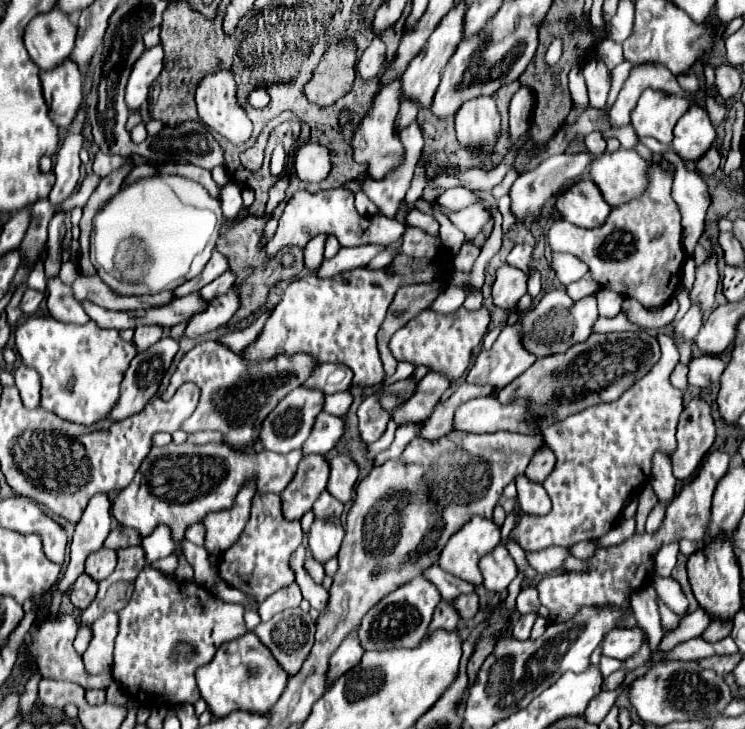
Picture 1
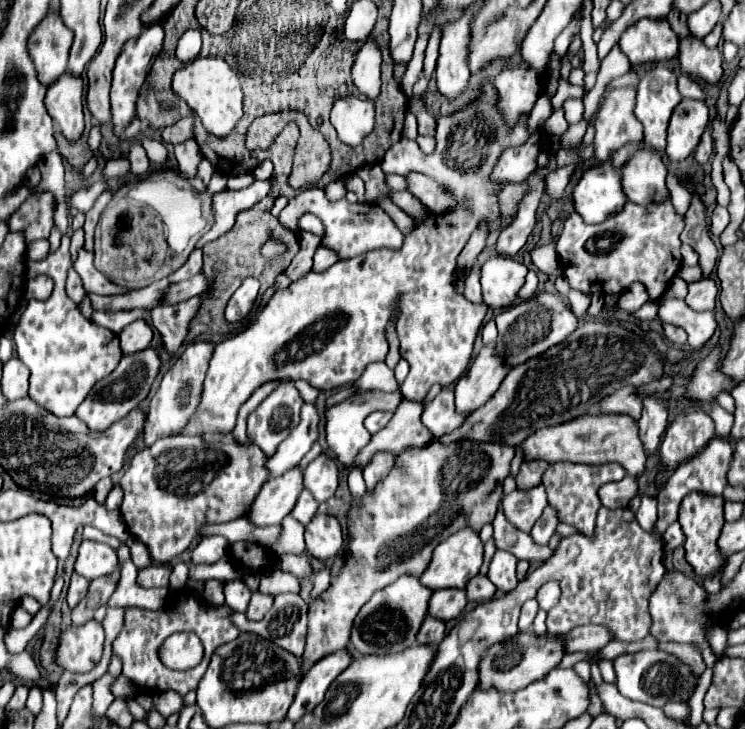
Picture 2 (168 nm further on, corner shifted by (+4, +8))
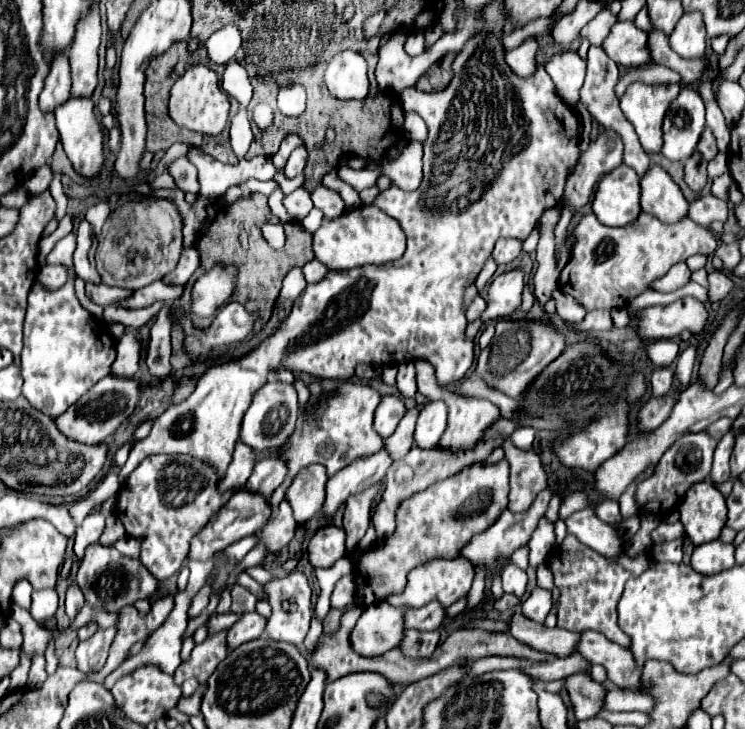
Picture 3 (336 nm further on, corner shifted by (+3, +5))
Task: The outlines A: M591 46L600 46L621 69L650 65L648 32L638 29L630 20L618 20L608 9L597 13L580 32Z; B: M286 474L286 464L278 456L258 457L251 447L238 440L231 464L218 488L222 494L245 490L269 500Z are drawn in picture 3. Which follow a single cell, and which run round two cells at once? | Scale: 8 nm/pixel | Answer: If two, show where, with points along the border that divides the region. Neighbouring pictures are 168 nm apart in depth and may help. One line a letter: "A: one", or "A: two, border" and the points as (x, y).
A: two, border (618, 20), (610, 28), (599, 45)
B: two, border (257, 456), (243, 487), (244, 489)

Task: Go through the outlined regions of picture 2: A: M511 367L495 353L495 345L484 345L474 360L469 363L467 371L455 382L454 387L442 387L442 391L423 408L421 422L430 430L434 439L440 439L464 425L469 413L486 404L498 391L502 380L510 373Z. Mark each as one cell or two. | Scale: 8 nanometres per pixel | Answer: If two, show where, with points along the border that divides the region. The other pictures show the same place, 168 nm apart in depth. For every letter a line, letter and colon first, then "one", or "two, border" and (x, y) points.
A: two, border (453, 388), (455, 407), (463, 413), (468, 413)

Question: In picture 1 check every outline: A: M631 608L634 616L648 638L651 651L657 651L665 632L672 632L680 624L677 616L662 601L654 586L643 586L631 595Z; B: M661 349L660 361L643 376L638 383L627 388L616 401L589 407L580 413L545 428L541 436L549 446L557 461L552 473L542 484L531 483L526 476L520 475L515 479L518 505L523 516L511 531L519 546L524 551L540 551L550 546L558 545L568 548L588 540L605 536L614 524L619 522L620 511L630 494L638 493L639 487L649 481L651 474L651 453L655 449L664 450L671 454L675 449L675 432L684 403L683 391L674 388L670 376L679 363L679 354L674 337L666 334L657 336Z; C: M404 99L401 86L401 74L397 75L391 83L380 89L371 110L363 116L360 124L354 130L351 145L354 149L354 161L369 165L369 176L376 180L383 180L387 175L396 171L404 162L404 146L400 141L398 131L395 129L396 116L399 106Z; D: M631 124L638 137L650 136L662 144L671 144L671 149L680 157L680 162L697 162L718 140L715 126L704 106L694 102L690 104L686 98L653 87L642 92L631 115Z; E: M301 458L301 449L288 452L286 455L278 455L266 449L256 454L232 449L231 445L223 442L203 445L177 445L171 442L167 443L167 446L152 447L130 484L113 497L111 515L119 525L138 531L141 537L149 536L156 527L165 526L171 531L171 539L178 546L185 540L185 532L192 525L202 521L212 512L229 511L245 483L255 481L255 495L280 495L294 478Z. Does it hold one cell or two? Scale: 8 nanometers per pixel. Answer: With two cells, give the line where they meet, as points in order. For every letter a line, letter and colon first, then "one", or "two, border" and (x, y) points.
A: two, border (659, 601), (658, 611), (665, 631)
B: two, border (542, 484), (550, 500), (549, 511), (544, 515), (523, 514)
C: one
D: two, border (690, 104), (673, 127), (671, 143)
E: one

